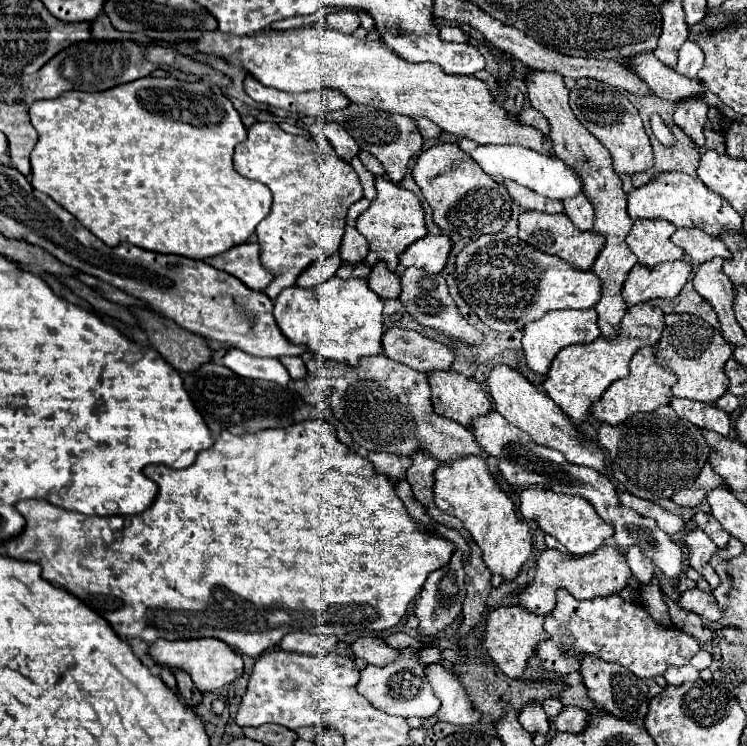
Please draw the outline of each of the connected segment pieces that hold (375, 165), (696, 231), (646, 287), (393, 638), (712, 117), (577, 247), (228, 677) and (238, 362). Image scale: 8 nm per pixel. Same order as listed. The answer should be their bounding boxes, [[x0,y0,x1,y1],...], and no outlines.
[[358,152,384,176],[672,228,730,266],[622,260,692,306],[386,632,422,648],[708,106,728,136],[518,212,604,270],[148,638,242,692],[222,348,290,386]]

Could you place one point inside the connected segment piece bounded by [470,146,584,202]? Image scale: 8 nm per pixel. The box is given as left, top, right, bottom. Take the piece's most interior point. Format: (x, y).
(547, 174)

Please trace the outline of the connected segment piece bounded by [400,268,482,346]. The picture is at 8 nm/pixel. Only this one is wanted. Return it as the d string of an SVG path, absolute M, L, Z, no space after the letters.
M406 268L400 276L402 280L402 294L400 294L400 302L404 304L406 312L422 326L434 328L438 332L442 332L444 336L456 340L456 342L464 342L468 346L478 346L482 342L482 332L478 332L472 324L466 322L466 318L460 314L458 306L454 304L454 300L448 294L448 286L444 282L444 278L440 274L430 274L422 268Z

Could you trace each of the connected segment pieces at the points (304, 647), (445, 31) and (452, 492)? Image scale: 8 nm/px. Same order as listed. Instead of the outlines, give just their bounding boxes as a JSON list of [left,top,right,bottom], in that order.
[[280,632,336,654],[440,26,470,42],[434,458,532,582]]

